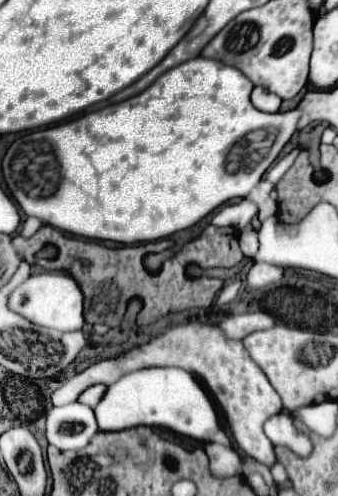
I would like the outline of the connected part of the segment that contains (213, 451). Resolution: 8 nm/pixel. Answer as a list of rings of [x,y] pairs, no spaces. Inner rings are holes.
[[[208,443],[204,449],[206,449],[206,455],[210,457],[210,469],[216,477],[240,475],[240,455],[232,447]]]

